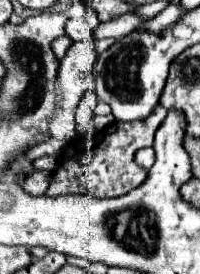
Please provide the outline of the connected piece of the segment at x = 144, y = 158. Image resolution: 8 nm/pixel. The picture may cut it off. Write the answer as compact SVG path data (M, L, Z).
M145 147L145 149L137 151L137 155L135 155L135 163L143 169L153 167L153 161L155 161L155 151L151 147Z

